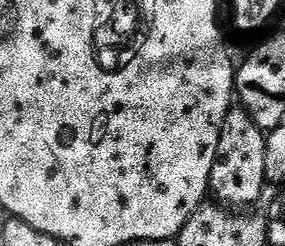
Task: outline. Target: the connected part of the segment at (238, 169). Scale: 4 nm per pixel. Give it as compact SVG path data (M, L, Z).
M232 107L224 119L224 127L220 131L220 147L216 155L216 163L212 167L210 176L210 193L215 202L226 207L234 205L254 205L262 197L262 188L267 188L268 182L265 175L265 147L267 143L267 130L261 129L252 119L252 115L241 107Z

